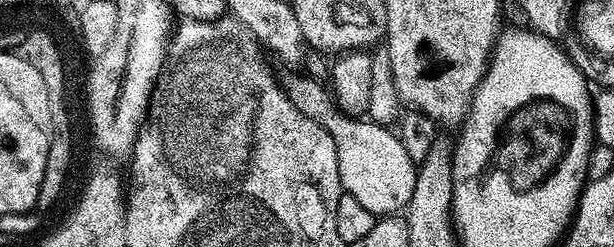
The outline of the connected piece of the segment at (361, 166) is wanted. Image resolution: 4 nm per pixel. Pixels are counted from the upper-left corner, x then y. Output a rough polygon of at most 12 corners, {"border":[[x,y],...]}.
{"border":[[314,78],[284,89],[336,144],[343,191],[405,211],[417,165],[389,125],[339,110]]}

